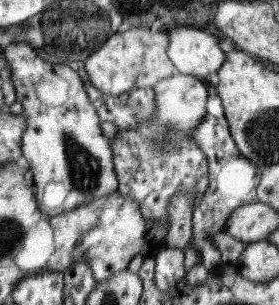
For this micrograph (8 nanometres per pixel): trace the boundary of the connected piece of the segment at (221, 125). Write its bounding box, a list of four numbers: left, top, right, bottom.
[191,114,261,272]

